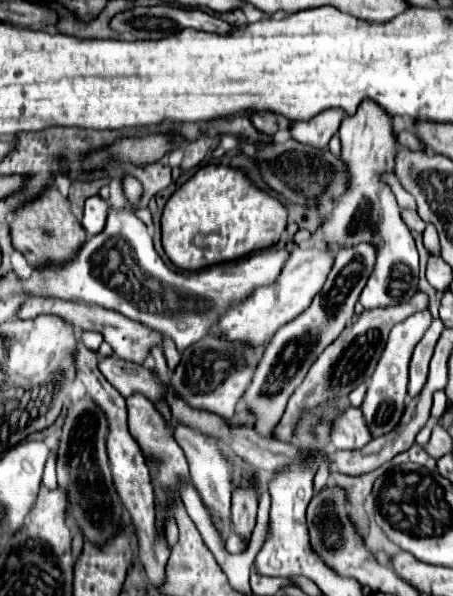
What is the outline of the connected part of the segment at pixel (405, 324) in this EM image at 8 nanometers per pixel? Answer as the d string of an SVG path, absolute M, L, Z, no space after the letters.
M427 308L427 310L421 310L421 312L415 312L413 316L409 316L401 324L397 324L389 334L389 342L387 342L387 346L381 354L381 360L379 360L373 376L371 376L371 384L369 384L369 390L365 394L365 402L361 406L361 410L365 414L365 420L367 420L367 426L371 428L373 438L377 438L379 434L391 432L403 416L405 396L407 396L407 382L409 382L409 358L411 358L413 348L417 346L417 342L423 338L427 328L431 326L431 320L433 318L431 318L431 312Z

